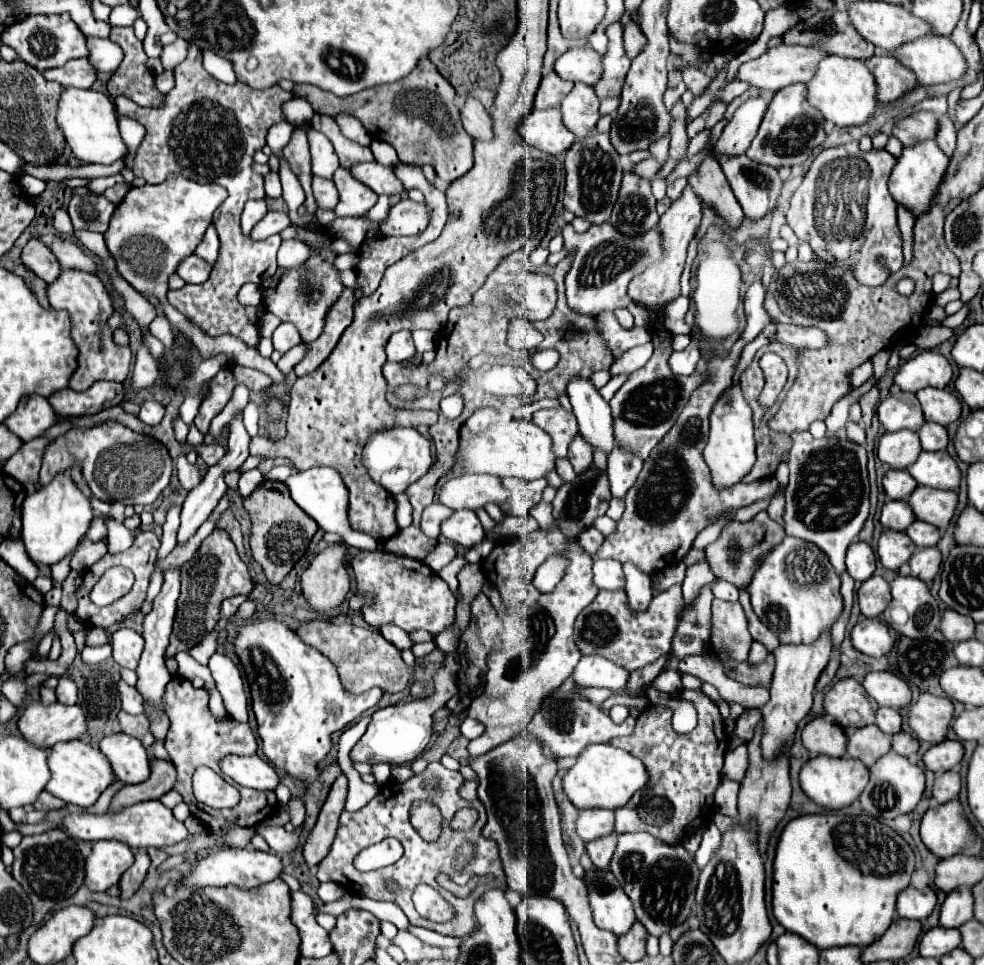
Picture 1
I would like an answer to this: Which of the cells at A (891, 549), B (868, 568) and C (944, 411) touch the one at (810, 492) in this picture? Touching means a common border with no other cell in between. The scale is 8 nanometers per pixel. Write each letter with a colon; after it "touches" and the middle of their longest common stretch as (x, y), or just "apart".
A: apart
B: touches (846, 552)
C: apart

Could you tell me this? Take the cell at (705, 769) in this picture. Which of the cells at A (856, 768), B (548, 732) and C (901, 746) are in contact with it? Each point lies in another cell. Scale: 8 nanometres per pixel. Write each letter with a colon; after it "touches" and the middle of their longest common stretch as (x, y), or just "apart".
A: apart
B: touches (625, 735)
C: apart

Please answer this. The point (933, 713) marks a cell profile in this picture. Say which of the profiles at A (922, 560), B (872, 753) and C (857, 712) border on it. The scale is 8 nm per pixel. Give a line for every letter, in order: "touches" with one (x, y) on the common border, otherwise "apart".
A: apart
B: apart
C: apart

